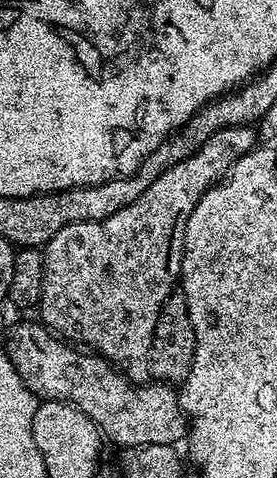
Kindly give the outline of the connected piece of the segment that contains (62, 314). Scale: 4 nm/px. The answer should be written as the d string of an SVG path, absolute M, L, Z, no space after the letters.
M235 126L229 130L217 130L215 136L210 136L205 142L205 146L201 146L201 150L197 150L189 158L185 158L181 162L177 162L177 166L169 166L169 170L165 170L165 174L161 174L161 178L157 178L157 182L153 182L153 186L149 186L149 190L145 190L145 194L141 194L141 198L137 198L137 202L133 202L129 206L125 206L125 210L117 210L117 214L109 214L109 218L104 220L94 220L93 222L77 222L65 226L65 230L61 230L57 234L53 234L53 238L42 249L43 253L43 285L41 286L41 298L37 305L38 319L42 321L46 327L50 328L56 336L76 345L86 346L88 349L94 350L98 355L109 363L114 364L124 376L133 384L145 384L152 379L151 375L151 343L155 337L155 327L157 326L157 318L159 312L163 309L165 303L176 291L177 281L181 276L181 262L183 261L183 239L185 238L185 226L189 214L193 214L193 206L197 206L197 202L207 193L210 188L218 184L222 180L223 175L240 160L246 152L252 152L257 146L257 132L251 126Z

